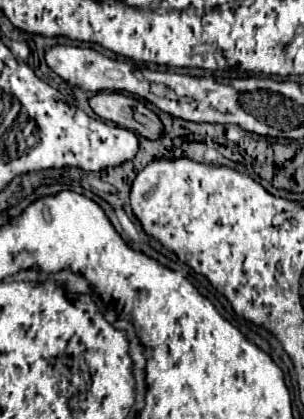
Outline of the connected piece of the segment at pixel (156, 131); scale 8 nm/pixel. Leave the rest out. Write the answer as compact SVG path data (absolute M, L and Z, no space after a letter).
M97 93L91 99L91 107L99 117L143 135L145 139L157 141L163 135L161 119L135 97L123 93Z

